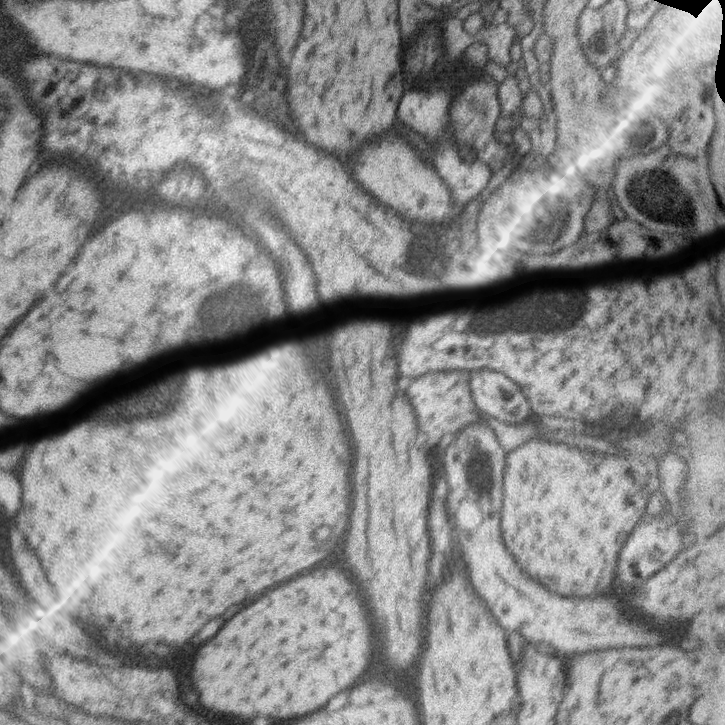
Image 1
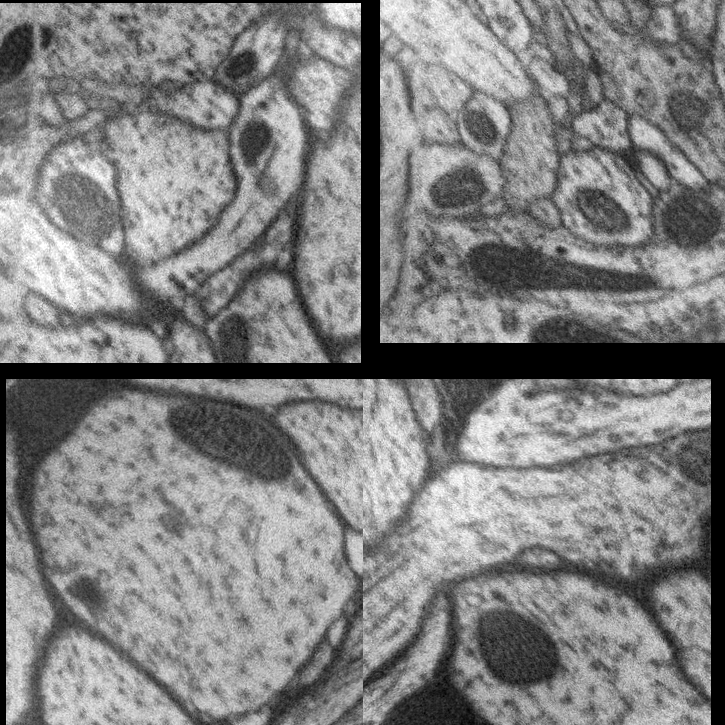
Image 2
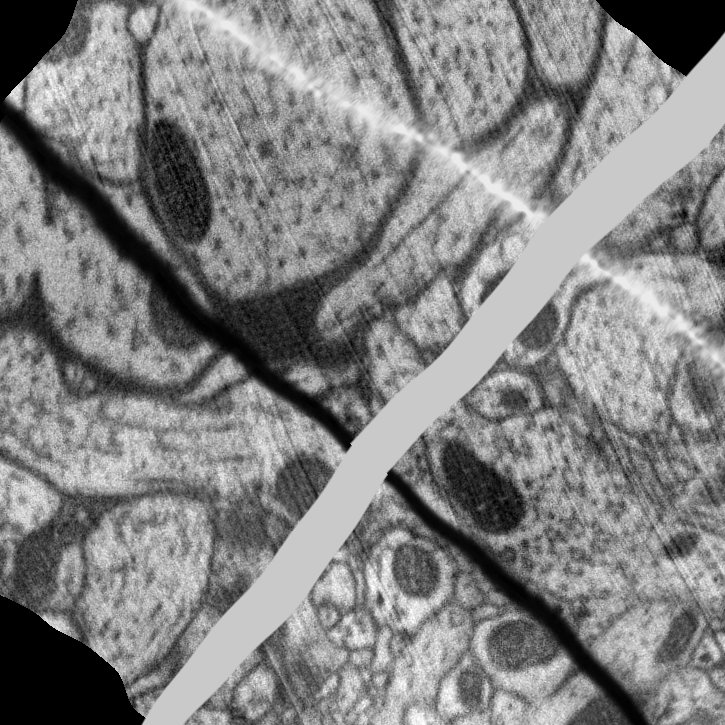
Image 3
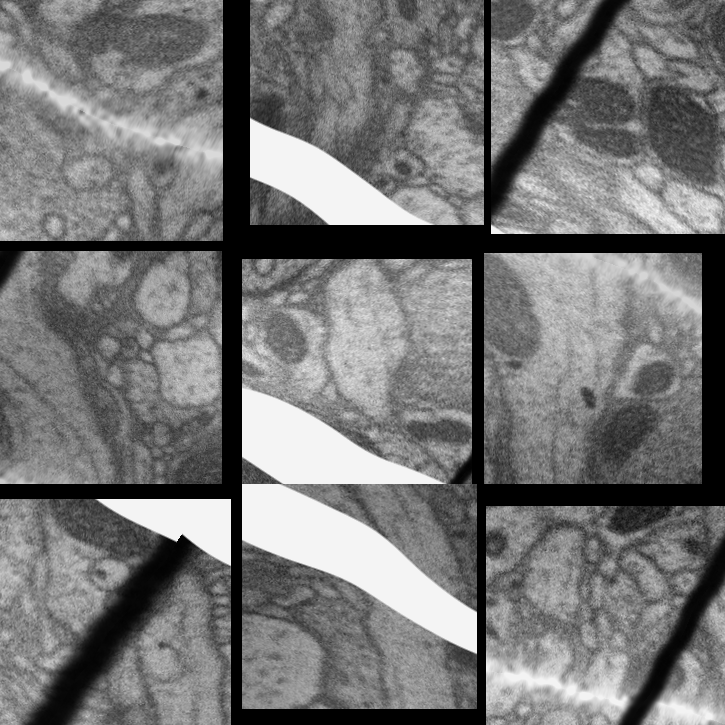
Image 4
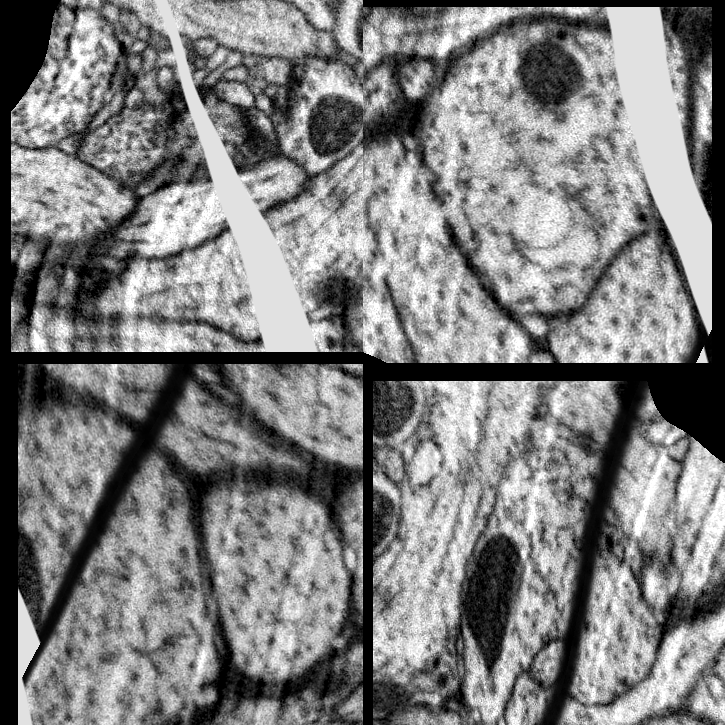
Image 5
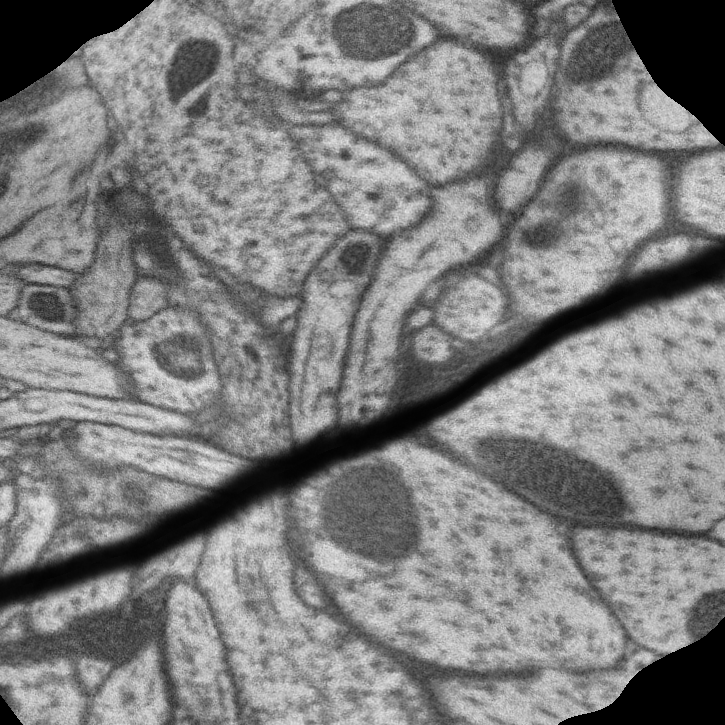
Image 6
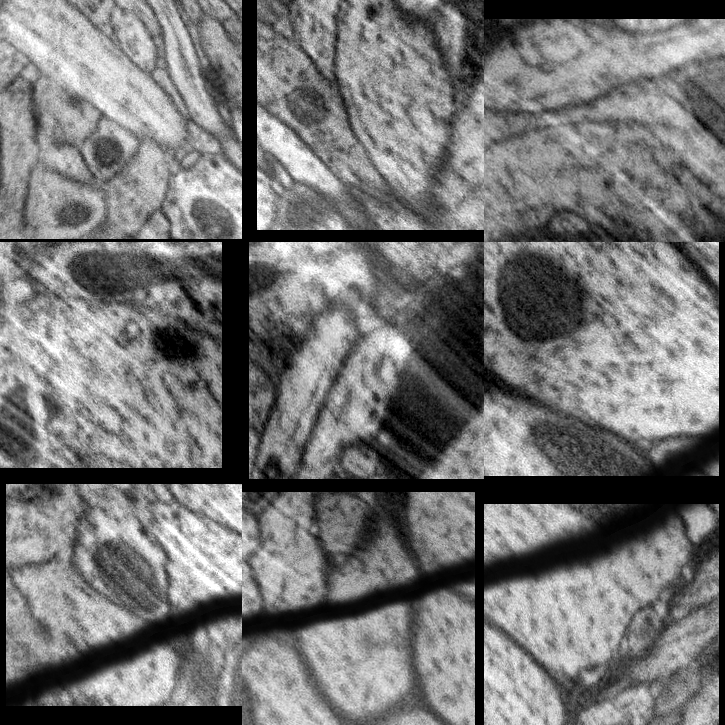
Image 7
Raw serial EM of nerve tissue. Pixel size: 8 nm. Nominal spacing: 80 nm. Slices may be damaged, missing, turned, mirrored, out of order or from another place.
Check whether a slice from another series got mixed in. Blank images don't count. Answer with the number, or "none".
4

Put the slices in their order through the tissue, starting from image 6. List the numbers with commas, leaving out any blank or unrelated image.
6, 7, 2, 3, 1, 5

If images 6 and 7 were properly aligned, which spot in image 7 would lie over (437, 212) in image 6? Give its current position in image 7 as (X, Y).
(275, 558)

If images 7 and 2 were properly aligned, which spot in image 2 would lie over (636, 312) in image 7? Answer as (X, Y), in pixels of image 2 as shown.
(614, 672)

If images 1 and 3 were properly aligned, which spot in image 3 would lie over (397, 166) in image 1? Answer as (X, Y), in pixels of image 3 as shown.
(237, 540)

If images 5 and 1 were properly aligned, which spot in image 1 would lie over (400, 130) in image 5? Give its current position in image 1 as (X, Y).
(127, 183)

